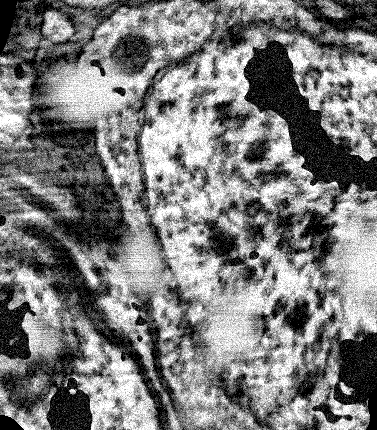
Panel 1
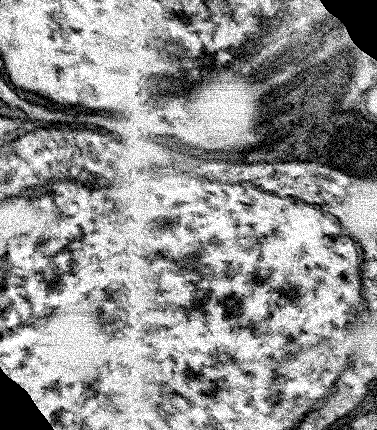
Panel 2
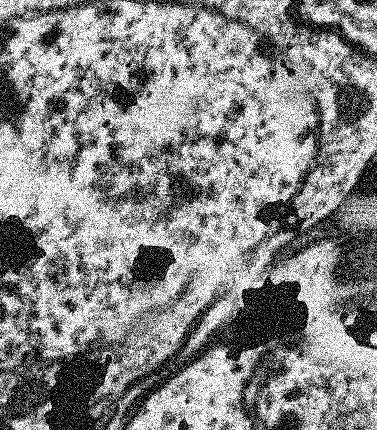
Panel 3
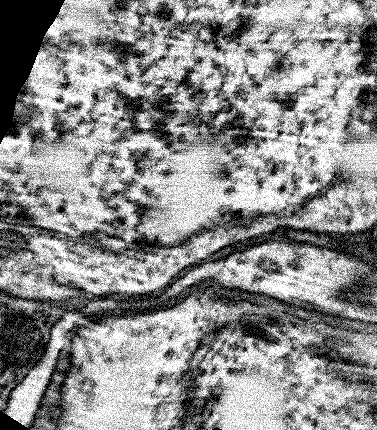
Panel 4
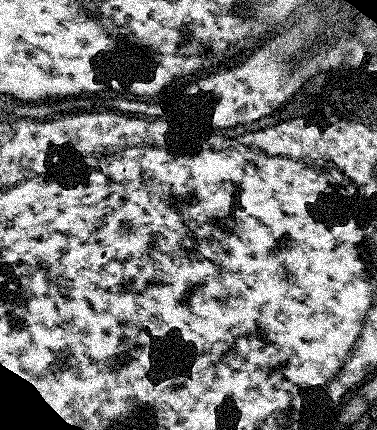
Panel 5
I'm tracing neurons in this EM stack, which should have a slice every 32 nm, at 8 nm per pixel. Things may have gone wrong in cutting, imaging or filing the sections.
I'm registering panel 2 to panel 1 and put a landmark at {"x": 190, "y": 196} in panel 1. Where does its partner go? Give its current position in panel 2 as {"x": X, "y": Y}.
{"x": 233, "y": 226}

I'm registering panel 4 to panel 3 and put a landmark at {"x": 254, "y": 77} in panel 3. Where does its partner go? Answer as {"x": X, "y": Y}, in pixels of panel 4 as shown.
{"x": 345, "y": 60}

